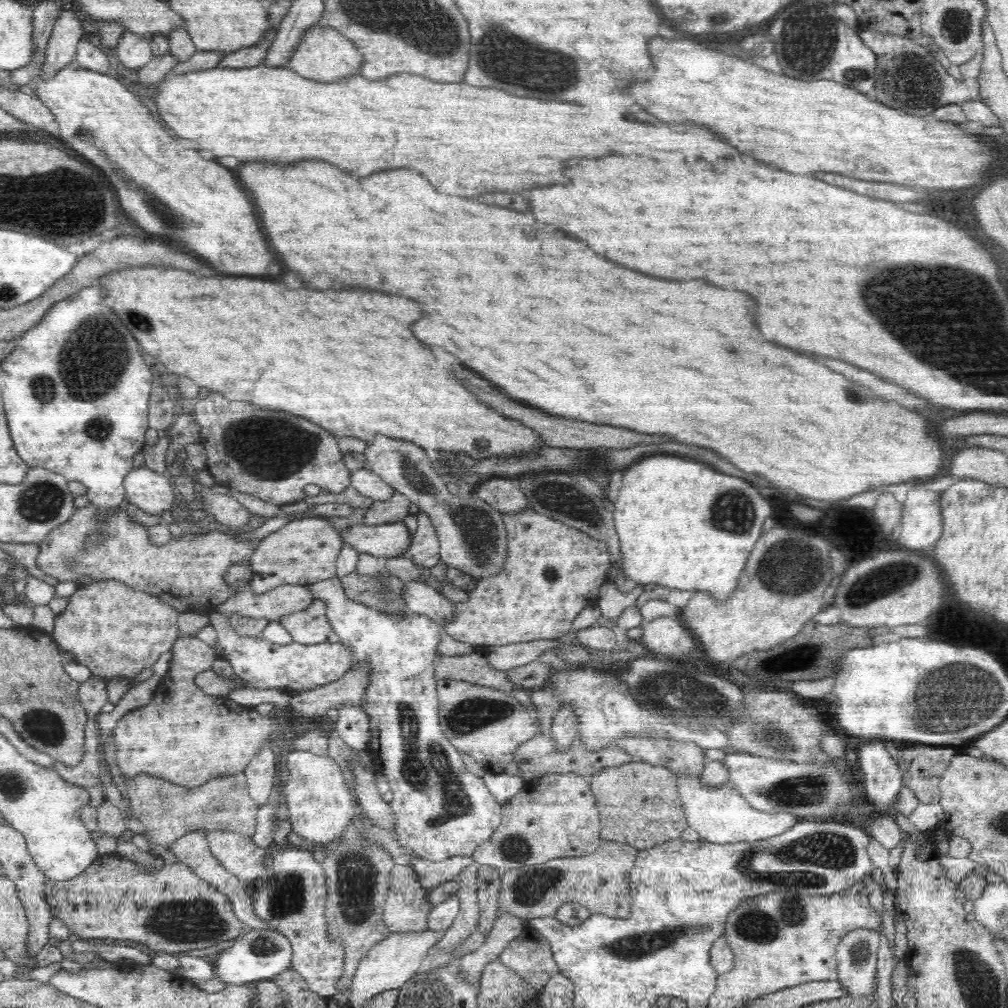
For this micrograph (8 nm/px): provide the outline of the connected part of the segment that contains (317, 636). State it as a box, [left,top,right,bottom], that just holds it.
[279,599,341,645]

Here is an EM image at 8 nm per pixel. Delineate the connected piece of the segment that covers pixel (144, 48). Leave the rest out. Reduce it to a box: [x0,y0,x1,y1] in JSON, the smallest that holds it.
[115,31,154,70]

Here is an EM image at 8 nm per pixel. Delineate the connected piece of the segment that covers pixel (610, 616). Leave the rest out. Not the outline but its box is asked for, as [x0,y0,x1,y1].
[596,579,644,624]

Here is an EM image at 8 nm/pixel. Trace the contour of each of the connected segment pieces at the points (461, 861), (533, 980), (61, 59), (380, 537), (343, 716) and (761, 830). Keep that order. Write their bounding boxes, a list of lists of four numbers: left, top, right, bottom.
[[411,856,474,892],[498,929,559,991],[40,10,82,79],[338,521,411,559],[334,705,371,751],[677,776,797,844]]

